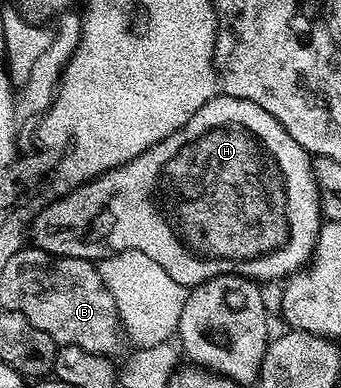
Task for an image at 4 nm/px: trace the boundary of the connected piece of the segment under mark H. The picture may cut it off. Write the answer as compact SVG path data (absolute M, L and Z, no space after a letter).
M219 93L200 109L196 109L196 113L188 117L188 121L179 131L173 131L168 137L154 143L135 159L120 163L111 171L106 171L103 175L97 175L87 183L82 183L73 191L67 191L65 195L49 200L29 224L28 239L29 242L34 242L31 244L39 251L47 251L52 256L68 259L98 261L119 251L139 251L152 257L152 261L156 261L156 265L160 265L160 269L164 269L168 277L172 277L181 287L193 289L204 281L214 279L217 275L242 275L245 279L255 281L285 280L295 271L300 271L307 266L310 256L314 254L314 243L318 240L319 226L318 186L314 184L311 156L290 136L288 129L272 113L268 113L263 107L248 99L237 99L232 95Z

